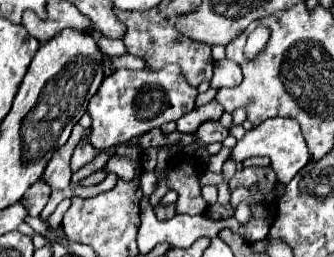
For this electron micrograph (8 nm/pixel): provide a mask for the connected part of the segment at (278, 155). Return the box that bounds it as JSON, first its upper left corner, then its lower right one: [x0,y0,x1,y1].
[228,117,310,184]

